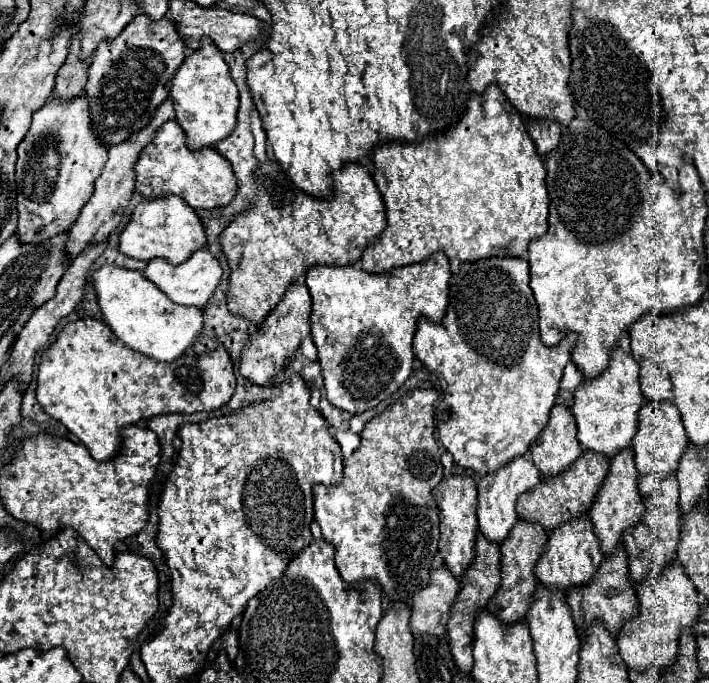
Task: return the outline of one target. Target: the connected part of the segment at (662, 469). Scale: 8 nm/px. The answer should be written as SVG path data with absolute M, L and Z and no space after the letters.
M654 399L644 401L638 411L638 431L632 439L632 445L636 453L634 459L638 469L640 495L654 495L660 481L678 469L680 457L688 445L688 437L684 435L684 425L680 423L680 413L676 411L676 407L672 407L672 403L656 403Z

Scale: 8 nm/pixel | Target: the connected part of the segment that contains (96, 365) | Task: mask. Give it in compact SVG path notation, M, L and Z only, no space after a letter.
M84 317L68 323L60 331L58 339L42 353L36 399L48 415L60 421L72 435L78 437L82 445L86 445L94 459L108 461L120 451L120 427L134 425L162 413L214 411L228 403L228 399L234 395L234 387L236 377L232 371L232 361L222 347L204 355L184 353L172 363L162 363L130 351L126 345L120 343L120 339L114 337L112 329L104 321Z

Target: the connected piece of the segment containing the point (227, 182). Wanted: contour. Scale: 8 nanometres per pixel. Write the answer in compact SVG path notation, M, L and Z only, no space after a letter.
M168 121L164 127L160 127L156 139L144 147L144 153L140 153L140 159L136 161L136 191L146 199L174 193L194 209L214 209L232 201L236 193L236 177L230 163L212 147L190 151L180 125L176 121Z

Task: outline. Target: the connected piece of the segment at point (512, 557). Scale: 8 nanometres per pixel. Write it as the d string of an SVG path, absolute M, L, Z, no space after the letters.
M518 519L516 527L512 527L510 535L500 543L500 551L502 551L502 559L500 559L500 587L494 593L494 597L488 601L486 609L492 611L494 615L500 617L500 621L504 623L516 623L520 619L524 619L528 607L530 607L530 599L532 593L536 589L536 575L534 575L534 565L540 559L540 553L546 545L548 533L542 527L532 527L532 523L524 523L522 519Z

